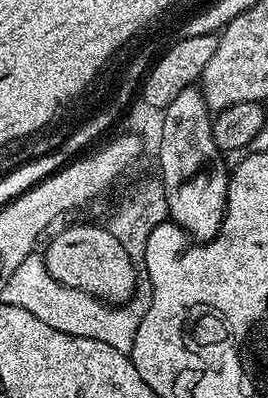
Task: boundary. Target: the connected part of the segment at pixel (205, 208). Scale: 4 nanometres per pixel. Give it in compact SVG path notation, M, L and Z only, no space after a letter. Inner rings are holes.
M190 86L187 90L182 90L175 98L175 102L171 102L166 108L163 109L163 115L165 116L161 120L161 145L157 148L157 160L161 163L161 173L159 173L160 179L165 186L165 206L167 209L167 216L172 223L181 227L193 242L204 242L207 240L213 240L217 237L217 231L221 228L221 223L225 217L225 207L227 206L227 194L229 193L229 177L230 173L225 172L225 164L223 161L223 154L215 146L213 141L213 121L211 119L211 109L205 105L205 99L201 93L200 87Z

